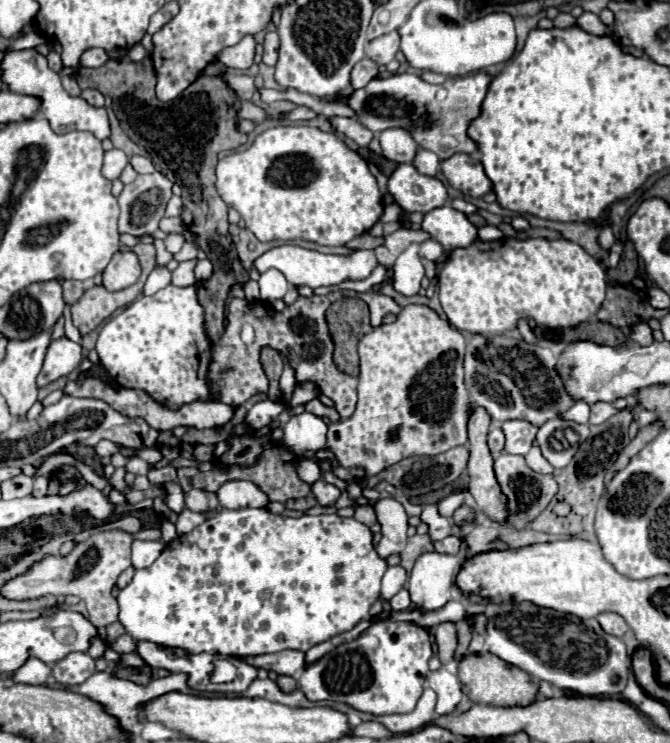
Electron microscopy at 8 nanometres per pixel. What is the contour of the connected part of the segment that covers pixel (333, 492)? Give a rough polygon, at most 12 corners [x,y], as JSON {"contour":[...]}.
{"contour":[[324,480],[312,484],[320,506],[334,506],[340,490]]}

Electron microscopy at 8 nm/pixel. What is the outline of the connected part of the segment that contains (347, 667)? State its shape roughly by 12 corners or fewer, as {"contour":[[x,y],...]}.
{"contour":[[382,620],[306,664],[312,702],[412,712],[432,646]]}

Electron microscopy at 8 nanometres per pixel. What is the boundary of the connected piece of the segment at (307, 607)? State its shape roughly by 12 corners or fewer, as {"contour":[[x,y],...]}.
{"contour":[[222,510],[120,590],[142,642],[310,650],[380,596],[372,532]]}

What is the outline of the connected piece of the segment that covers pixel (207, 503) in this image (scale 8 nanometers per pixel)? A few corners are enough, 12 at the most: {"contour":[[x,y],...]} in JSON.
{"contour":[[204,490],[184,494],[186,508],[208,512],[218,506],[216,496]]}

